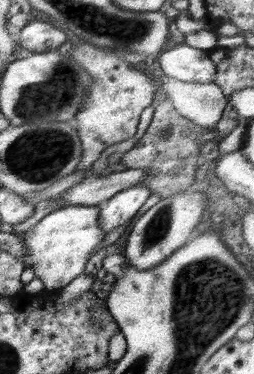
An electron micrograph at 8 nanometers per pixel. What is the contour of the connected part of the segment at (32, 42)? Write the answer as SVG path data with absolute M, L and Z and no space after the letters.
M33 19L19 33L19 41L25 54L57 50L65 42L67 33L58 24Z

